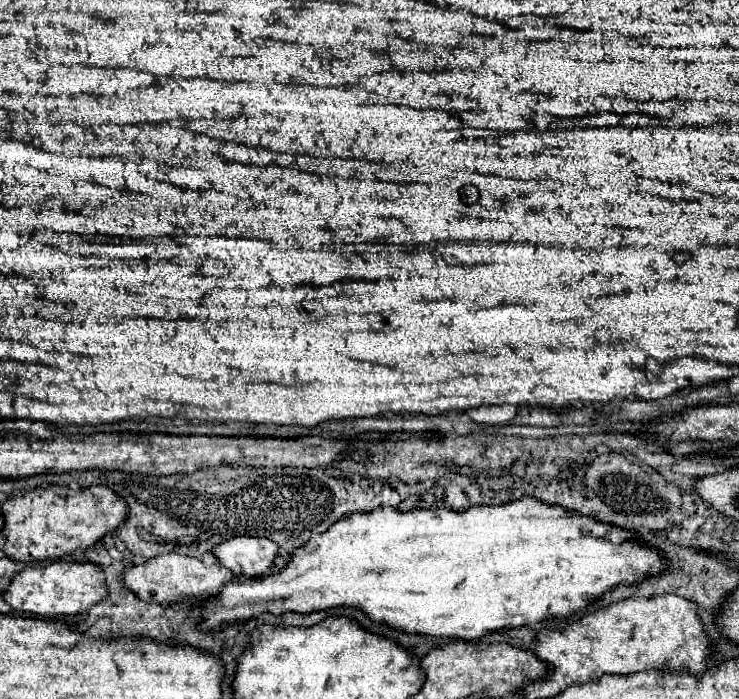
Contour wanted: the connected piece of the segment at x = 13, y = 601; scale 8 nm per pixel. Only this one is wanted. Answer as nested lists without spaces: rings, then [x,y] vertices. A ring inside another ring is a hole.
[[[54,562],[50,566],[28,566],[18,572],[8,590],[4,592],[4,600],[18,612],[30,612],[42,618],[52,616],[68,616],[76,614],[82,608],[90,608],[104,598],[104,574],[96,564],[70,564],[70,562]]]

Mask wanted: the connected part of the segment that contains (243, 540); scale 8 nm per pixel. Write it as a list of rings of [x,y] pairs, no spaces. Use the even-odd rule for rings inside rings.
[[[236,536],[214,546],[212,554],[234,576],[256,578],[266,574],[266,570],[272,566],[278,554],[278,544],[264,538]]]

